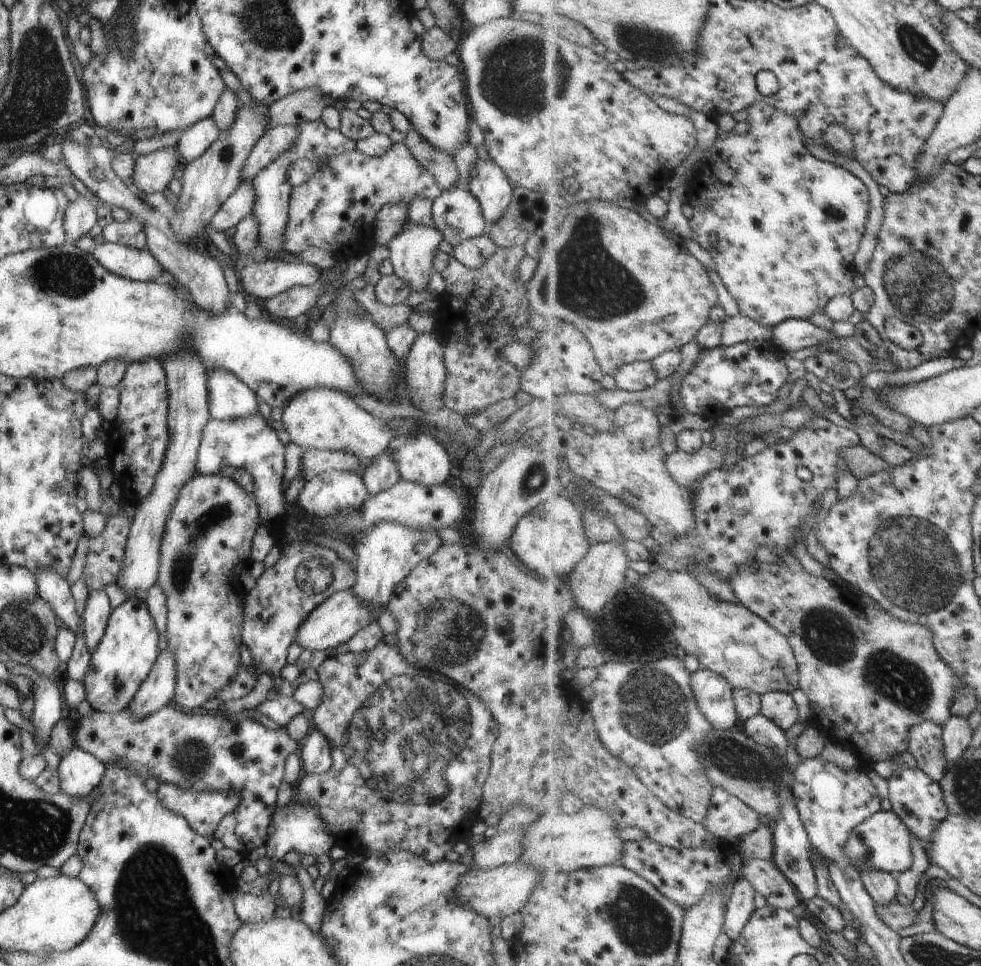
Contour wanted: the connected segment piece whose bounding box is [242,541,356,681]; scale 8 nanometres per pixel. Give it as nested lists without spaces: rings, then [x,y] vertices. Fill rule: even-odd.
[[[295,541],[285,548],[281,548],[277,562],[266,568],[257,578],[254,589],[246,591],[242,603],[242,643],[249,649],[255,669],[267,672],[269,676],[278,681],[279,671],[285,663],[287,647],[293,643],[293,637],[301,621],[309,614],[313,607],[323,602],[328,596],[343,589],[349,589],[356,577],[349,563],[339,559],[339,556],[330,549],[311,544],[311,542],[298,543]],[[309,558],[321,558],[333,566],[333,578],[316,595],[305,595],[294,577],[295,568]]]

